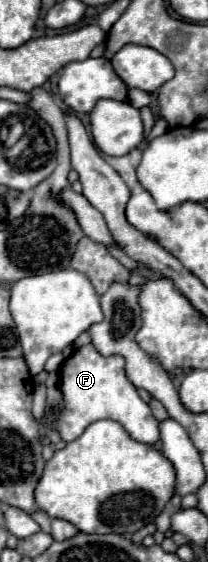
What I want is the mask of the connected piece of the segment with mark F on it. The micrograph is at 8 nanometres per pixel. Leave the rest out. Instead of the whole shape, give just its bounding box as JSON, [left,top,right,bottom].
[47,343,159,445]

